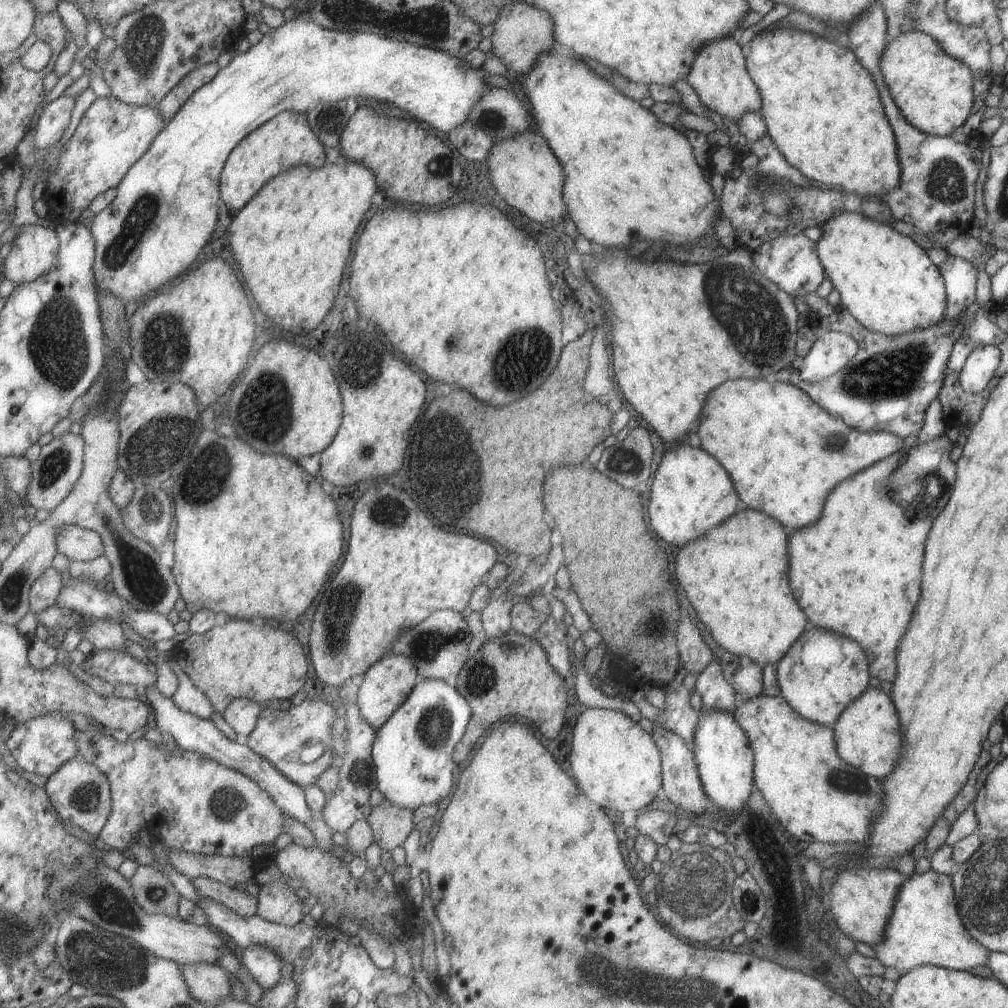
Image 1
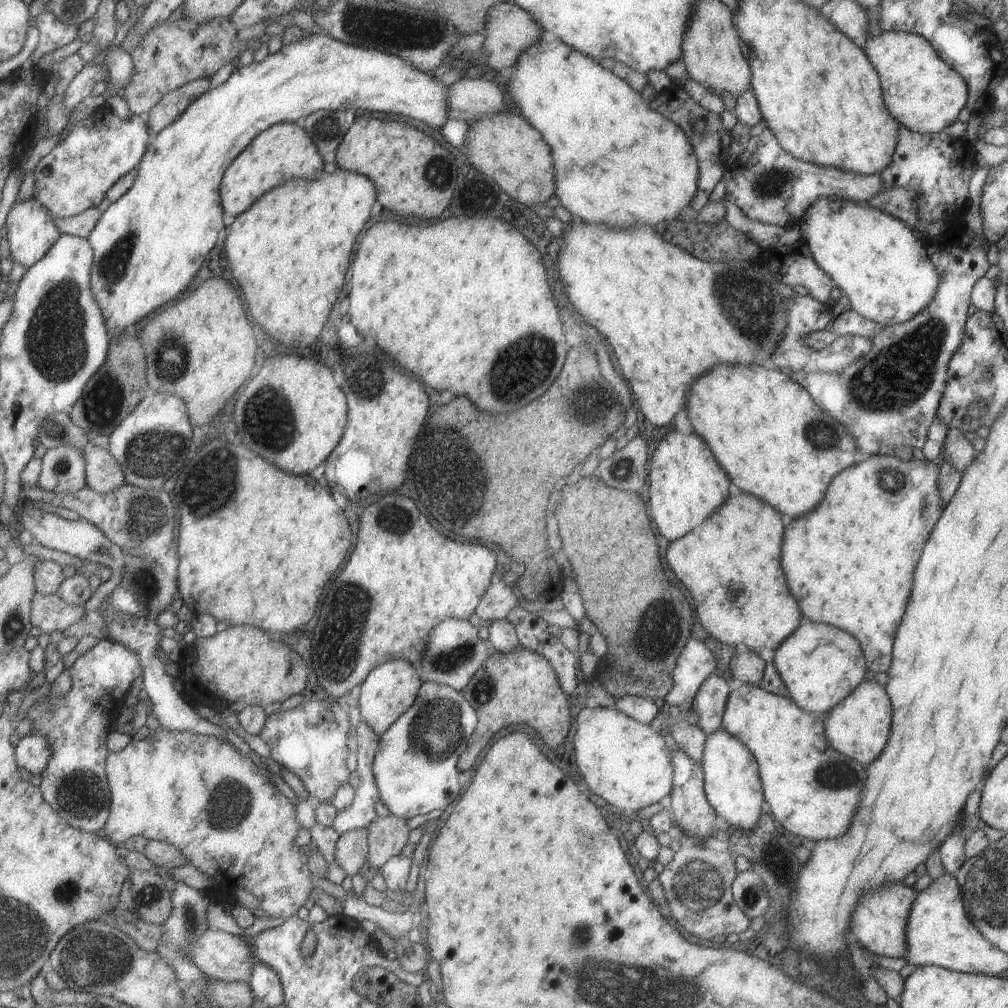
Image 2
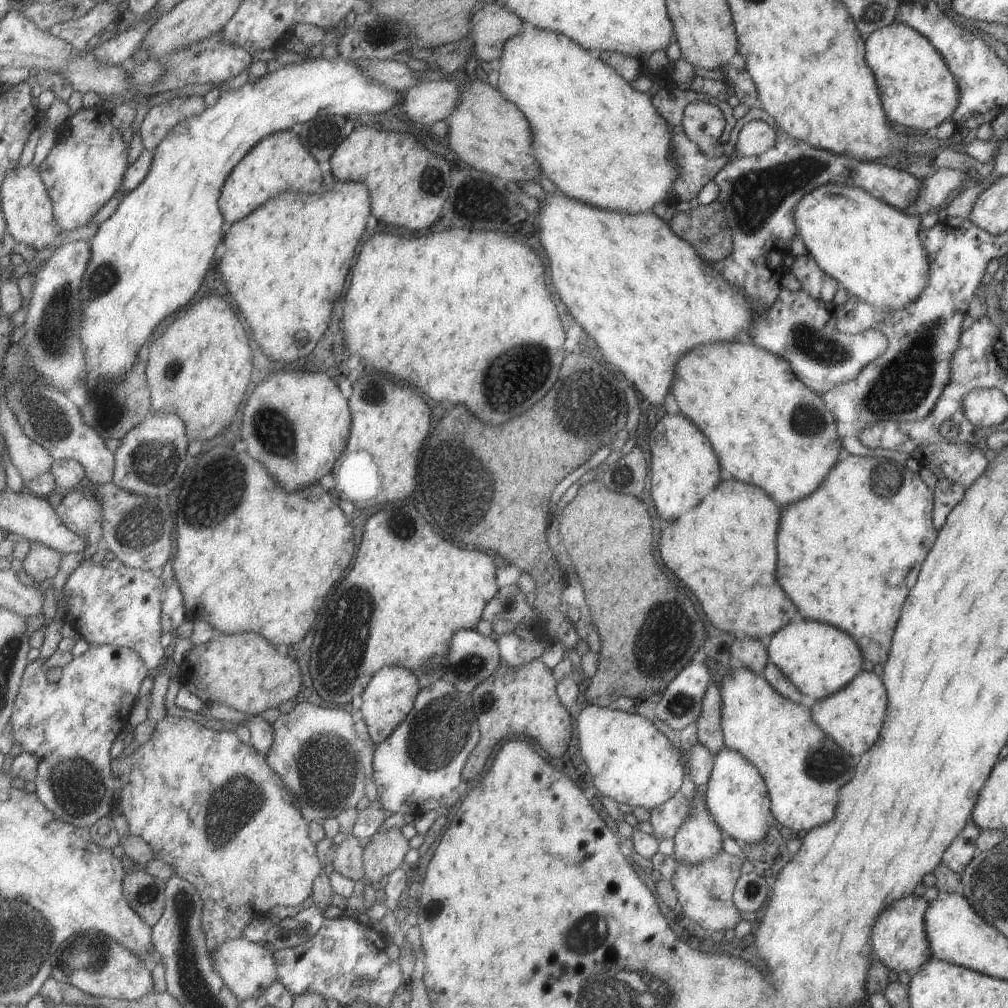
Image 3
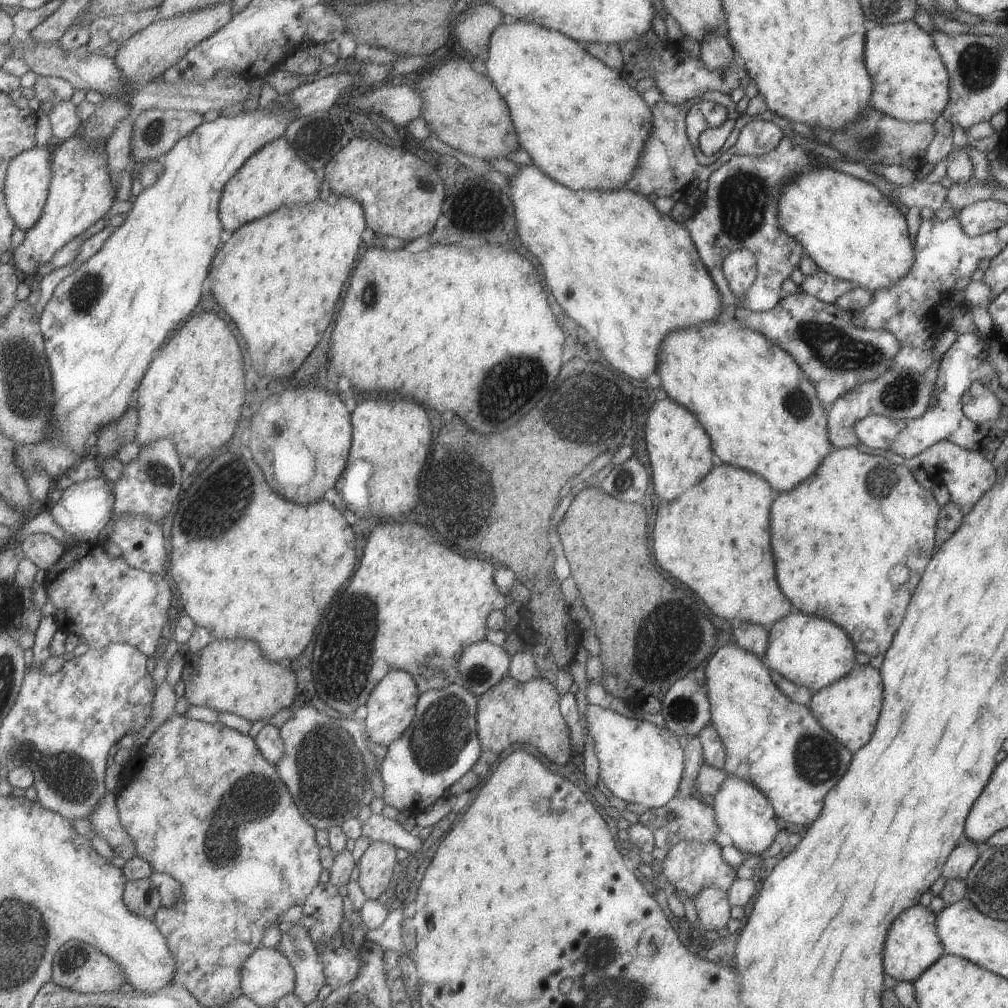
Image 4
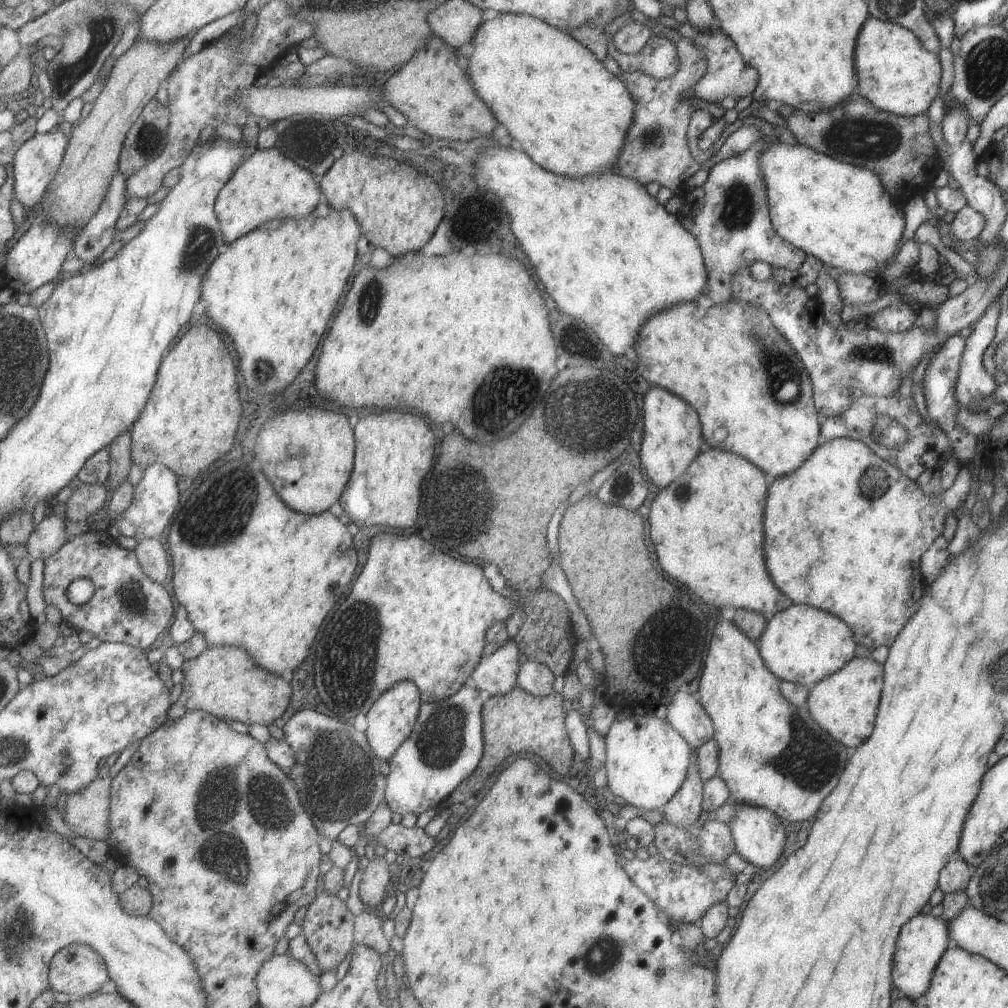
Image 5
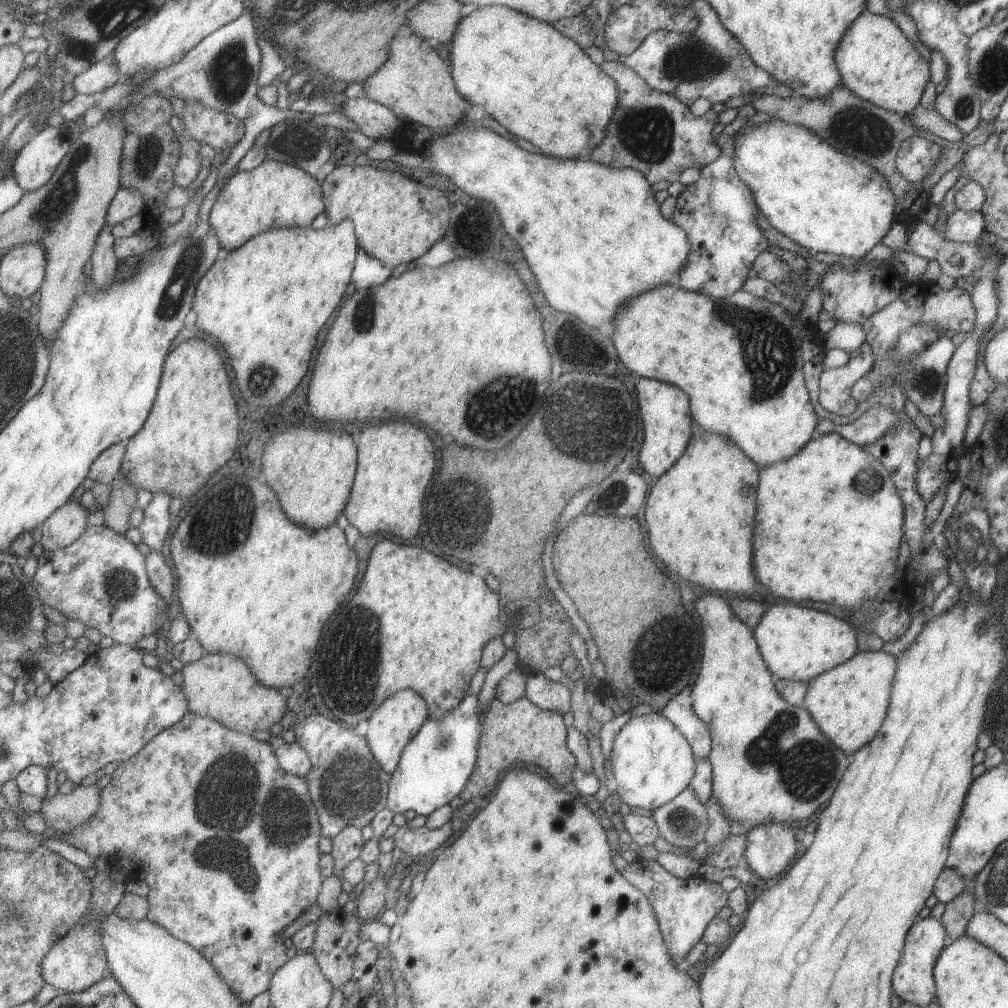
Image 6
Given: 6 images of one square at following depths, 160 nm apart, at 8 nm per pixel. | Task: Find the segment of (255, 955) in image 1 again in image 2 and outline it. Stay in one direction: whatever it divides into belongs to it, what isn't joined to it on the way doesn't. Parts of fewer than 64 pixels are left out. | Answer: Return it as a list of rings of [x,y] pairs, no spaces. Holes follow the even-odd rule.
[[[257,960],[257,964],[253,966],[253,976],[249,984],[256,998],[264,1001],[267,1006],[286,1005],[281,974],[273,966]]]

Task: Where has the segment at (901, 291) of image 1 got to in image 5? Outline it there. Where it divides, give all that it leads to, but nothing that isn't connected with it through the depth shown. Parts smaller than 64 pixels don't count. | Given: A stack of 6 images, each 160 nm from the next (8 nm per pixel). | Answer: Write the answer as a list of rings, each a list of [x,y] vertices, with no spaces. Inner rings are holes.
[[[769,144],[757,156],[765,182],[768,216],[775,233],[827,268],[871,275],[897,251],[905,228],[902,206],[884,190],[879,178],[855,165],[841,163],[803,146]]]

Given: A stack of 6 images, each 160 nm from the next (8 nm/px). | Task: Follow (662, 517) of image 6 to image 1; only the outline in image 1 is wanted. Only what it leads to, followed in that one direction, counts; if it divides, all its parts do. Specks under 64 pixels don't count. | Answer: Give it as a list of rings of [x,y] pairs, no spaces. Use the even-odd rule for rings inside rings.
[[[739,510],[721,524],[709,528],[705,536],[687,542],[675,556],[675,580],[683,590],[697,618],[711,632],[712,639],[743,662],[774,665],[807,624],[797,606],[787,578],[787,536],[777,520],[757,510]]]

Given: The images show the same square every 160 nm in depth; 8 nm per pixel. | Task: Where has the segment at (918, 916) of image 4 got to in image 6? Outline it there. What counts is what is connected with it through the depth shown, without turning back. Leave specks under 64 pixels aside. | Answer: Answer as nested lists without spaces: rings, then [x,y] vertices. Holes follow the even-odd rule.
[[[933,917],[919,919],[909,928],[904,938],[901,958],[897,961],[892,974],[892,990],[901,1001],[926,1007],[933,1000],[936,986],[932,977],[932,966],[947,943],[943,925]]]

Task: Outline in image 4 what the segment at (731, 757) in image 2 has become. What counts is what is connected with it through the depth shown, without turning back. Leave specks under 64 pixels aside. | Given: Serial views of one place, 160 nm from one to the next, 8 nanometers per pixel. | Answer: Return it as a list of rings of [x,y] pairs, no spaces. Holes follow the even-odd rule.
[[[726,774],[719,790],[713,795],[712,808],[724,841],[733,844],[741,853],[759,855],[765,852],[778,831],[772,804],[745,779]]]

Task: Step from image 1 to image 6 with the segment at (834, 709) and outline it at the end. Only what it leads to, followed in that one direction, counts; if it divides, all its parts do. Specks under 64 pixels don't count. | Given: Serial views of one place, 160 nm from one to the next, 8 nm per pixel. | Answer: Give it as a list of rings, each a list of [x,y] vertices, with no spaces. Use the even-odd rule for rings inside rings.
[[[773,604],[762,614],[752,633],[767,670],[777,679],[808,683],[814,676],[845,662],[857,652],[855,628],[845,620],[826,612],[805,609],[787,604]]]

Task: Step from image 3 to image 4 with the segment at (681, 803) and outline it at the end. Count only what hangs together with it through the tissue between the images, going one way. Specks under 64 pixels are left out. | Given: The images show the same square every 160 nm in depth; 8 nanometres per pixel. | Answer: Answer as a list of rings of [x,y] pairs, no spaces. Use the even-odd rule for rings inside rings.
[[[675,796],[670,798],[659,808],[645,809],[638,816],[637,822],[652,832],[654,846],[666,852],[679,841],[697,841],[701,844],[724,841],[718,829],[712,806],[704,804],[697,797]]]

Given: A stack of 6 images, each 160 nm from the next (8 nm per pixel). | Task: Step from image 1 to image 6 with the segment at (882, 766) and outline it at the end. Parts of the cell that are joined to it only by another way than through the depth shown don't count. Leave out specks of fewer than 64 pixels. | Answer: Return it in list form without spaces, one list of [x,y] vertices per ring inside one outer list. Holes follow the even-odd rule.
[[[857,651],[845,662],[814,676],[806,683],[804,706],[817,728],[838,749],[851,756],[867,744],[883,722],[891,682],[896,671],[896,658],[879,651]]]

